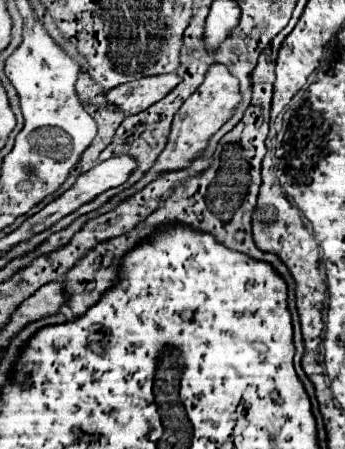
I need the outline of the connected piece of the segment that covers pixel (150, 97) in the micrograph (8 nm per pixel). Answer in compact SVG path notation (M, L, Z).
M176 74L148 76L134 80L130 84L122 84L106 92L106 100L120 108L124 114L136 114L146 110L150 104L164 98L178 84Z

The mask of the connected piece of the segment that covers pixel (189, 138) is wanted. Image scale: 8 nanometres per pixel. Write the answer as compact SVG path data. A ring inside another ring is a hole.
M210 64L204 82L198 86L198 90L184 100L184 104L180 106L180 110L176 112L174 120L172 120L172 130L166 142L166 148L160 152L160 156L156 158L154 166L132 186L132 188L142 188L148 182L152 182L160 172L168 172L168 170L178 170L184 168L196 154L200 154L206 148L208 138L230 118L234 106L240 102L240 92L238 92L238 80L224 68L224 64Z

